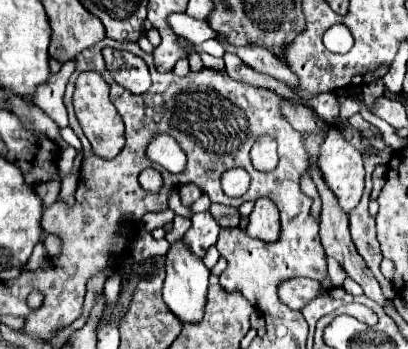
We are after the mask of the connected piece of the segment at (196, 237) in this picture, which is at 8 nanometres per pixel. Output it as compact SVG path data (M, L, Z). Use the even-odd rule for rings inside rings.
M198 212L192 216L192 228L184 234L184 240L188 242L190 250L202 258L206 248L216 244L218 232L220 232L220 226L214 222L212 214Z

